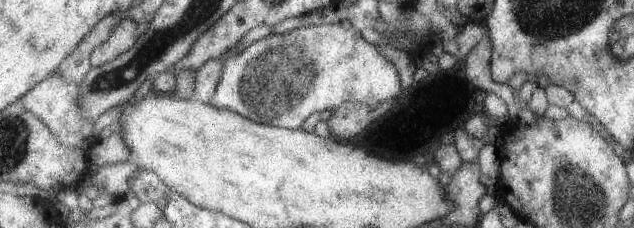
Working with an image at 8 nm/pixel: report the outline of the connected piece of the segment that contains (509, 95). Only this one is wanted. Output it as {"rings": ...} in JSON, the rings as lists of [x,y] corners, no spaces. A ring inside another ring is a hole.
{"rings":[[[488,36],[482,38],[463,59],[465,61],[465,78],[471,86],[486,93],[495,93],[511,108],[513,102],[516,102],[515,99],[513,100],[516,98],[516,92],[509,83],[499,84],[491,78],[491,51],[490,38]]]}

